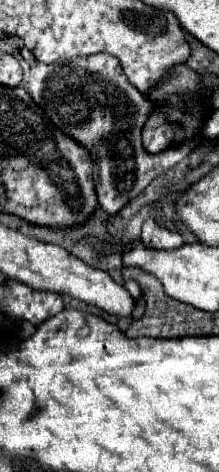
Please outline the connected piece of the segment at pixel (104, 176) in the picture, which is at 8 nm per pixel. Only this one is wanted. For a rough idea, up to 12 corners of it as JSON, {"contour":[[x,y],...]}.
{"contour":[[109,53],[31,65],[27,89],[95,155],[119,213],[201,143],[149,155],[155,103]]}

